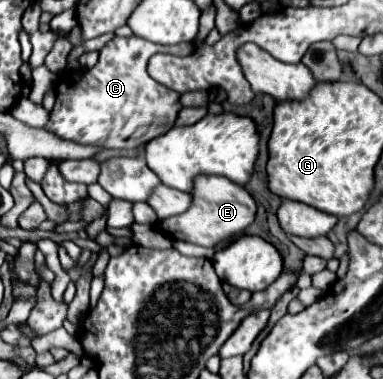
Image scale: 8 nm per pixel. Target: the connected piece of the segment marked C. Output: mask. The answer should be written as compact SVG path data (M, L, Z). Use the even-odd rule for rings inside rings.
M114 37L104 49L100 59L90 71L60 73L56 83L56 105L50 111L46 129L62 139L84 145L100 145L106 149L136 149L142 143L164 135L174 127L176 115L182 109L180 95L154 81L148 71L148 59L156 53L190 55L194 43L156 45L142 37Z

